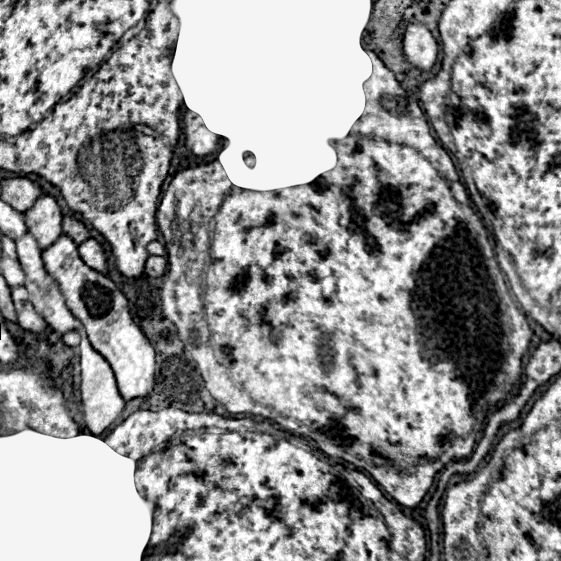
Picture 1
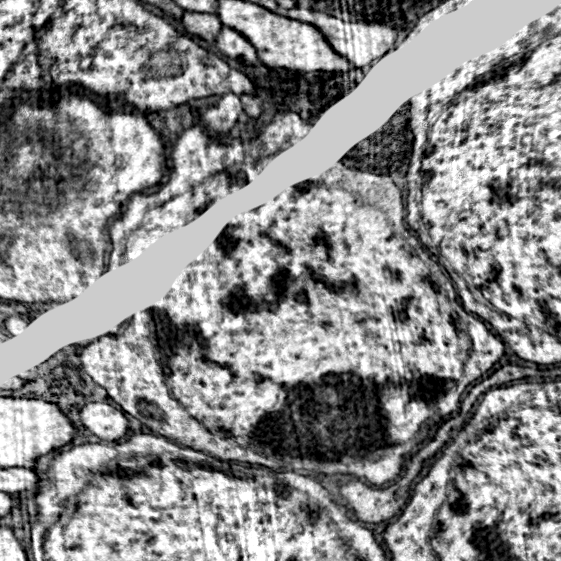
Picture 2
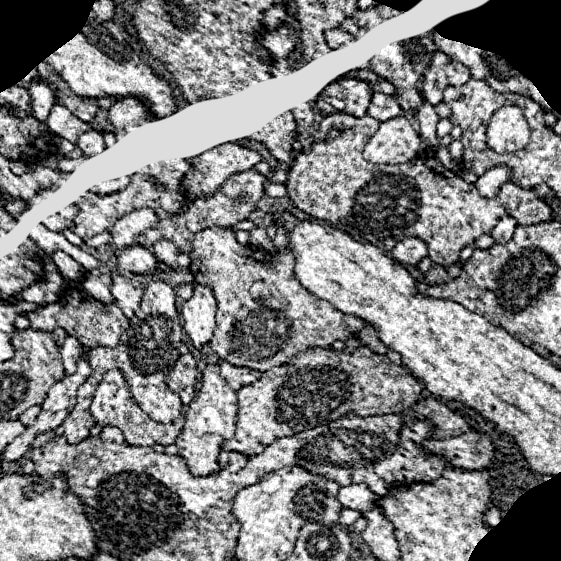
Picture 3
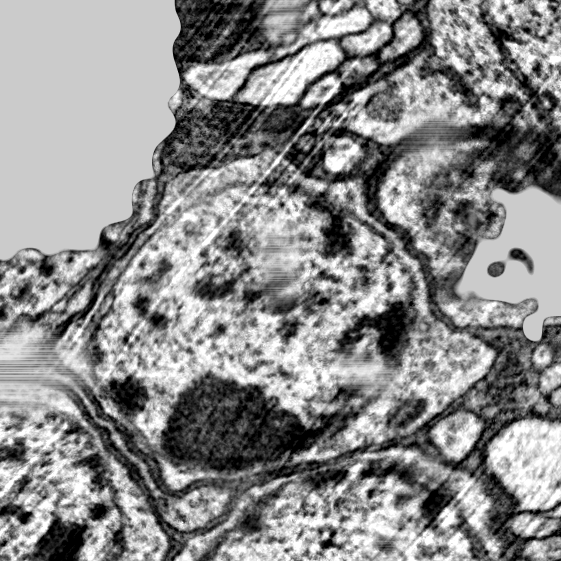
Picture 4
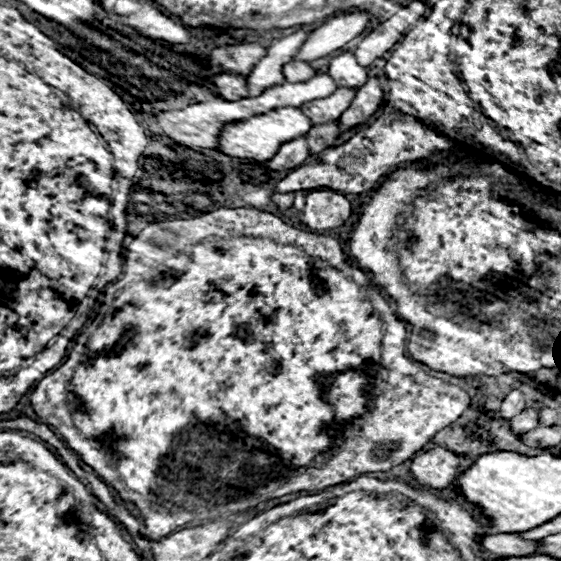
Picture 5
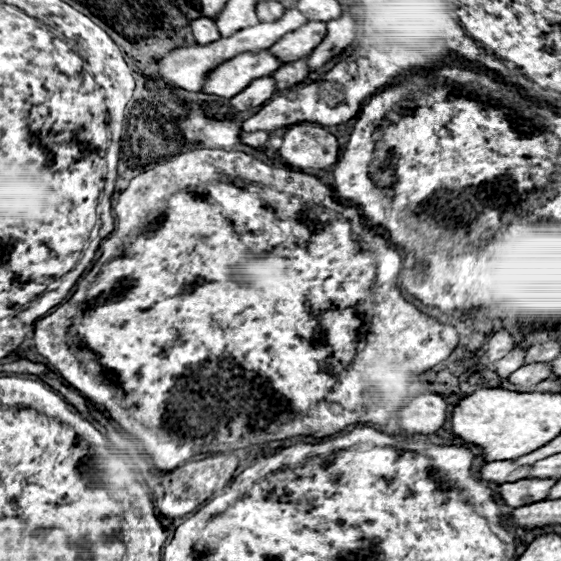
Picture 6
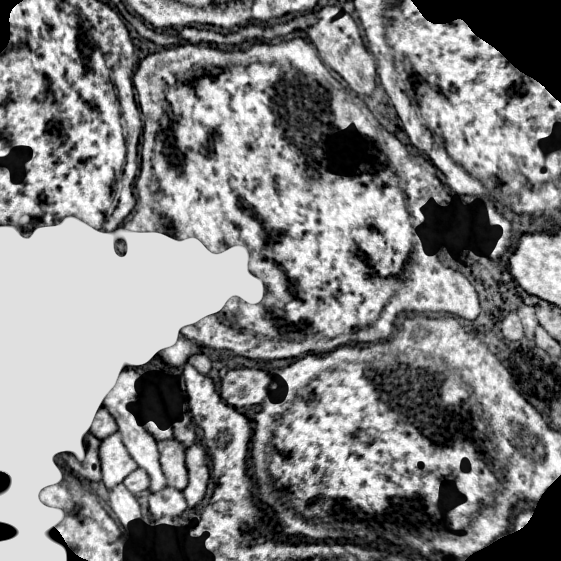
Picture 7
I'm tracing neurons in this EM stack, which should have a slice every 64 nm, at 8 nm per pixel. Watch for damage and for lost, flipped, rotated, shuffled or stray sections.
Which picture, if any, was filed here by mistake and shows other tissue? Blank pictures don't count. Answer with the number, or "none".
3

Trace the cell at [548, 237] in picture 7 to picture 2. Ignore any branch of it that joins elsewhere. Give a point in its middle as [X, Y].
[13, 433]

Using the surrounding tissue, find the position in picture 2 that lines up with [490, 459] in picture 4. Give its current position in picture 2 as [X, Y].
[74, 434]

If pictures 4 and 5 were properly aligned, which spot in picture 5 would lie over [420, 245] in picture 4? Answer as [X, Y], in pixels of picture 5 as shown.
[400, 288]

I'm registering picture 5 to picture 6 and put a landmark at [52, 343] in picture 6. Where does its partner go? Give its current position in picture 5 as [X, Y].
[56, 401]

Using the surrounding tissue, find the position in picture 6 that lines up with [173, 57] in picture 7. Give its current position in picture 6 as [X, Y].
[66, 362]

